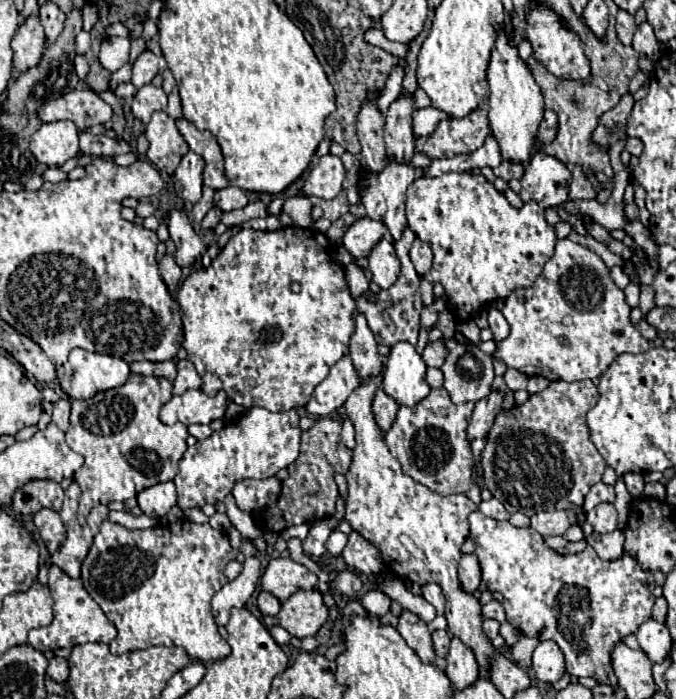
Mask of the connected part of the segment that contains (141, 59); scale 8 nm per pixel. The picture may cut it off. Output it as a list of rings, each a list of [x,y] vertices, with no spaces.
[[[147,49],[133,63],[133,79],[131,79],[131,83],[139,89],[139,87],[147,85],[157,73],[159,73],[159,69],[157,69],[157,57]]]

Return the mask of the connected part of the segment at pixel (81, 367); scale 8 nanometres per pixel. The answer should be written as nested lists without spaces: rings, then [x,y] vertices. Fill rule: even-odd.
[[[73,349],[69,361],[59,367],[57,379],[71,399],[89,399],[97,391],[121,387],[129,377],[129,365],[123,359]]]

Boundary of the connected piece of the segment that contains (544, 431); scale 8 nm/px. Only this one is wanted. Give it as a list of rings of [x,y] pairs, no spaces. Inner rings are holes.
[[[553,381],[545,391],[541,393],[535,393],[529,397],[527,403],[519,405],[519,407],[513,407],[509,411],[501,411],[495,419],[495,425],[491,427],[489,435],[487,435],[487,445],[481,453],[481,465],[483,465],[483,481],[485,481],[485,487],[491,491],[491,495],[501,501],[505,505],[505,509],[509,513],[523,513],[527,517],[533,517],[535,513],[541,513],[541,511],[557,511],[557,509],[575,509],[575,507],[581,507],[583,505],[583,499],[585,495],[589,493],[589,489],[601,481],[601,475],[605,471],[605,461],[603,457],[599,455],[599,451],[595,449],[595,445],[591,443],[589,439],[589,431],[587,431],[587,421],[585,421],[585,415],[587,411],[597,403],[597,387],[593,385],[593,381],[579,381],[579,383],[565,383],[565,381]]]

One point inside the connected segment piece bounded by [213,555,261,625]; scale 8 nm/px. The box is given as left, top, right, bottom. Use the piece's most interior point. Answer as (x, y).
(235, 593)

